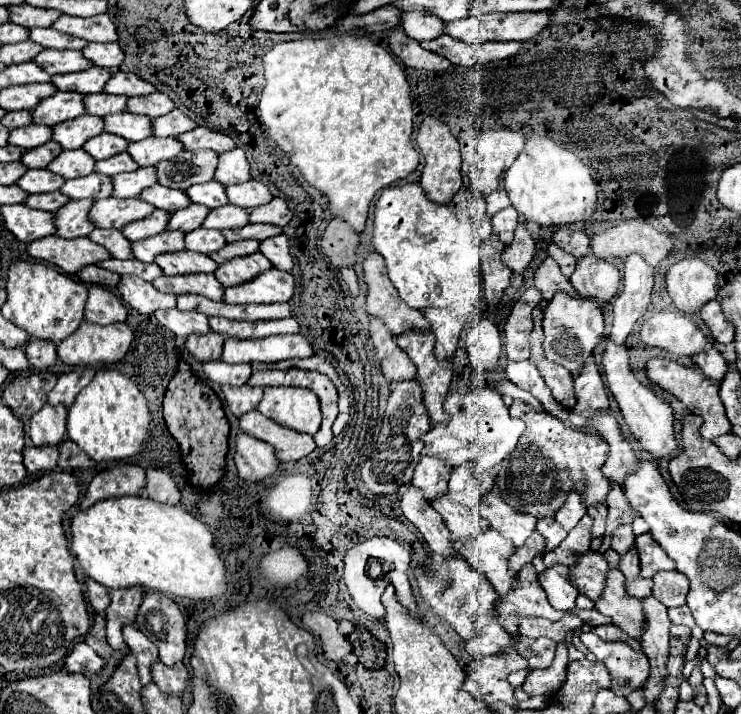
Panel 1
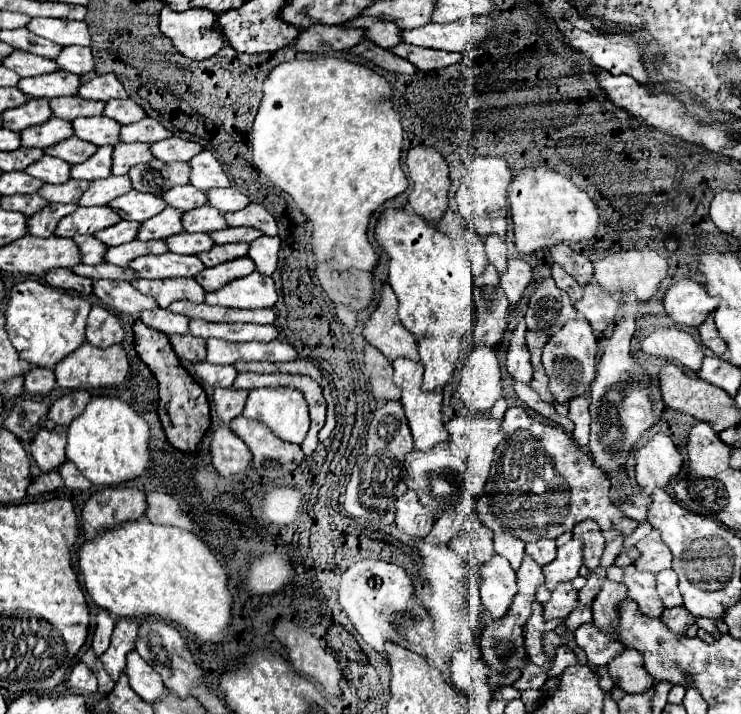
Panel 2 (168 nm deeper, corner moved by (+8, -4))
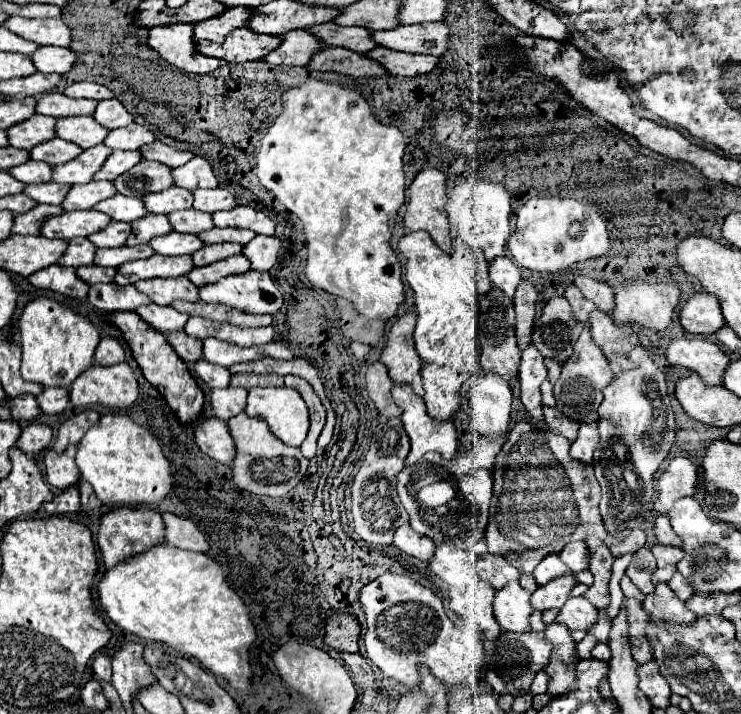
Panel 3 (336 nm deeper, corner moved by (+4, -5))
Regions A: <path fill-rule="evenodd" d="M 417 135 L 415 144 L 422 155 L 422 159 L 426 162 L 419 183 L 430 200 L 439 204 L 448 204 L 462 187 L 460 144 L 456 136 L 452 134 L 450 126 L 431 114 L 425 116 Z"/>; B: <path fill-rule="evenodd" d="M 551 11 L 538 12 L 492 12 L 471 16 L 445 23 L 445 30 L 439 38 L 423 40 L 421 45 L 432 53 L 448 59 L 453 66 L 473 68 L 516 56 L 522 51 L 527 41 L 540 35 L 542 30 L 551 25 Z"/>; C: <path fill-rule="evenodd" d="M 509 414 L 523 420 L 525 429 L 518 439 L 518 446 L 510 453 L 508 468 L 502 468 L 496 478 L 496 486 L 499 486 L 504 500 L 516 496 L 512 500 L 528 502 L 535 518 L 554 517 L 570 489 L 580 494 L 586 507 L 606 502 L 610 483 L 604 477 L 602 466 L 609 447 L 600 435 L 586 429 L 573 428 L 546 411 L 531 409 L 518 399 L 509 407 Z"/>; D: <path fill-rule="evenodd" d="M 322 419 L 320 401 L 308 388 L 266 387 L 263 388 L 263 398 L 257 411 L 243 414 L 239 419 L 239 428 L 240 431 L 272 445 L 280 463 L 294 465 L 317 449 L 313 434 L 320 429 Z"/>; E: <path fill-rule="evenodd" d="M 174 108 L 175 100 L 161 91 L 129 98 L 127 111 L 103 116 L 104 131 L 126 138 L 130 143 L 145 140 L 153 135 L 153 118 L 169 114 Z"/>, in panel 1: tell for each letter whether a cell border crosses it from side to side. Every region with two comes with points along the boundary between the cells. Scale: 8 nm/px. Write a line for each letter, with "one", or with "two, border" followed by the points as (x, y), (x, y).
A: one
B: two, border (445, 33), (471, 43), (487, 40), (526, 41)
C: one
D: two, border (257, 411), (285, 427), (312, 435)
E: two, border (127, 111), (142, 113), (152, 119)

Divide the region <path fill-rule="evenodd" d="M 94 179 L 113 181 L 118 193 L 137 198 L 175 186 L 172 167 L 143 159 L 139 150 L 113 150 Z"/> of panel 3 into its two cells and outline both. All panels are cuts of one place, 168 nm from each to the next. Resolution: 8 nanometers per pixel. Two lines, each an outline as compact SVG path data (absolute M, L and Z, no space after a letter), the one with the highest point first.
M113 150L101 167L101 171L95 173L95 180L114 181L119 175L132 169L134 165L143 160L139 150Z
M143 159L113 181L118 193L127 197L144 196L175 186L172 167L158 161Z

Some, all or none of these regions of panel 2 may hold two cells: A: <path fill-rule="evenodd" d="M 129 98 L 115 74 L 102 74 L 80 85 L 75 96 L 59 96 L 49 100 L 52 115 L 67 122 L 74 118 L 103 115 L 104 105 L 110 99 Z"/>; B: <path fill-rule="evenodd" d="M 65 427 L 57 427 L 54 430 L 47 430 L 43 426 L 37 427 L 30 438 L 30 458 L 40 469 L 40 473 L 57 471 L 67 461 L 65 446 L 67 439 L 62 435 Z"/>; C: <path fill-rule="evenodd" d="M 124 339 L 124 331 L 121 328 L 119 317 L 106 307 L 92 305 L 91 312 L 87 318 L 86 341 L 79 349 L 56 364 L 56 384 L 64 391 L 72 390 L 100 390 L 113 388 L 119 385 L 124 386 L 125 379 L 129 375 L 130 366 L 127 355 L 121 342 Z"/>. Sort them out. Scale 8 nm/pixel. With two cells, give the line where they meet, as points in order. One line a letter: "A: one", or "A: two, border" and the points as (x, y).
A: two, border (77, 94), (79, 97), (100, 100), (104, 103)
B: one
C: two, border (86, 341), (104, 348), (114, 344), (120, 345)

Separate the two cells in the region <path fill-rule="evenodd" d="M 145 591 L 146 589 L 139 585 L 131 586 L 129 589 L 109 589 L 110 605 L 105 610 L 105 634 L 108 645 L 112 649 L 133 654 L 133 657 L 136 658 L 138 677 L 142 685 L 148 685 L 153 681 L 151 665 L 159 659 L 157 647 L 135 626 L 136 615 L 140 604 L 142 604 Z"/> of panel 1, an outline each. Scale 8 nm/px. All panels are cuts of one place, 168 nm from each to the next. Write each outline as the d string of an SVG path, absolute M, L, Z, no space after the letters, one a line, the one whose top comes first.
M139 585L129 589L109 589L110 605L105 610L105 634L112 649L128 652L122 629L135 623L145 591L146 589Z
M135 623L124 626L122 634L128 652L136 658L140 683L148 685L153 681L151 665L159 659L157 647L135 626Z

